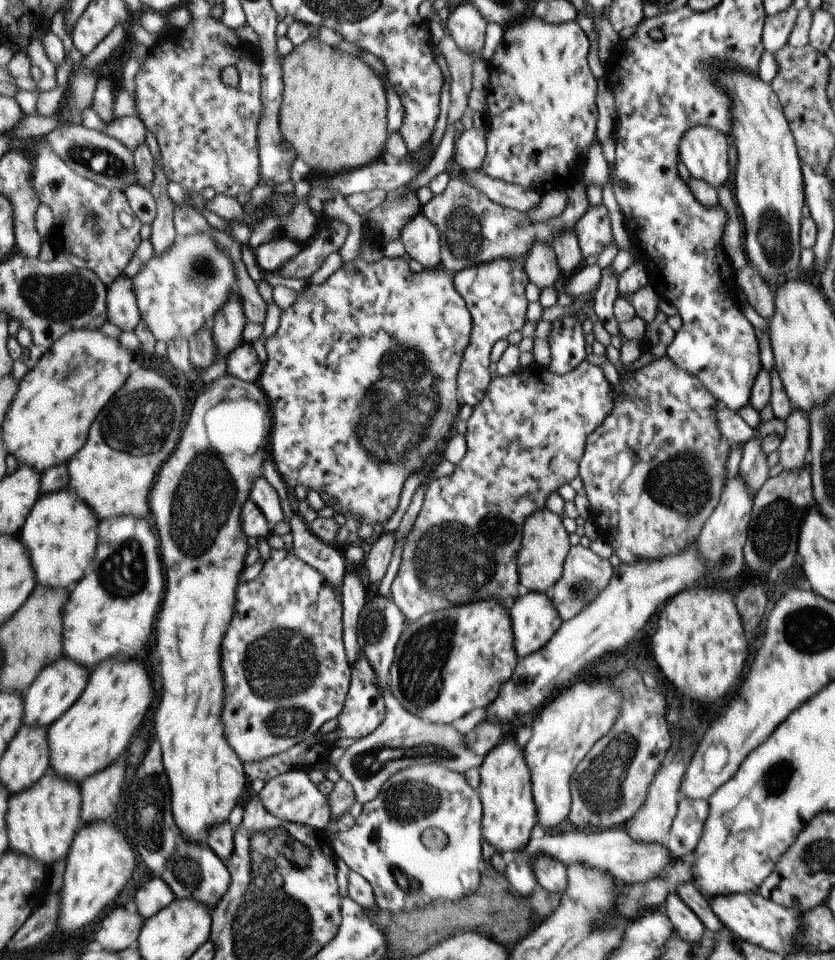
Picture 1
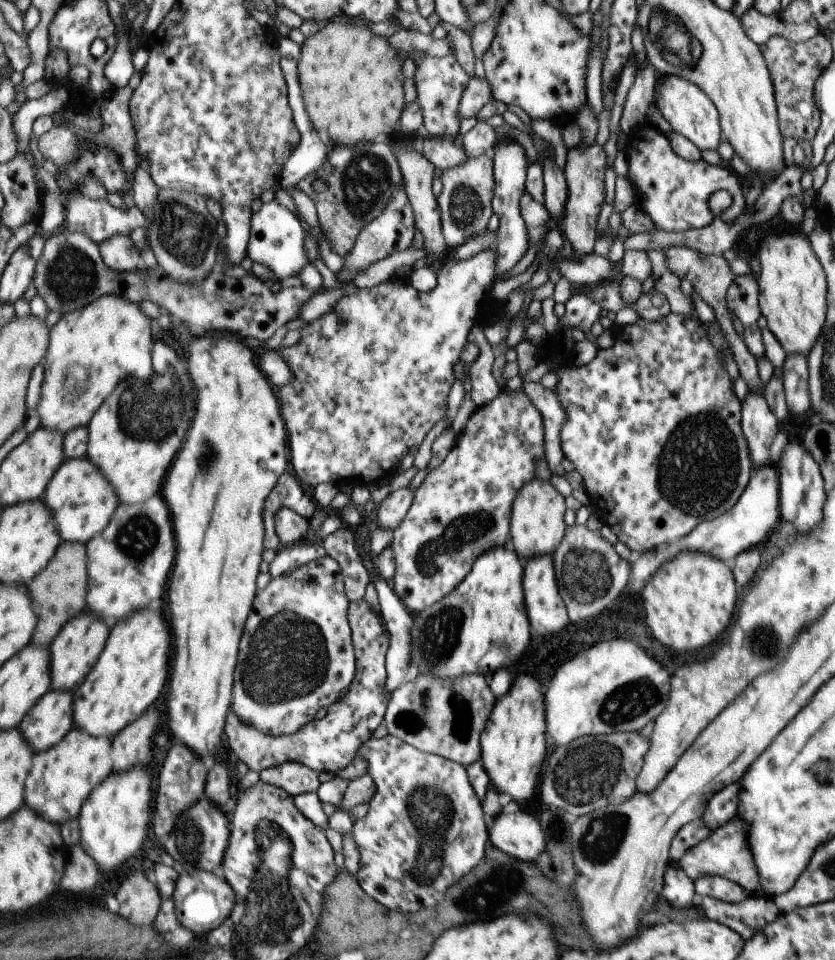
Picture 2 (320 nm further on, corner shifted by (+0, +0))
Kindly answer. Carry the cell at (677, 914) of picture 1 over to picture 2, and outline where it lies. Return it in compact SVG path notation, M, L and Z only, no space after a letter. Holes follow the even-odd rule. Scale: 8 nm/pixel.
M671 861L664 870L662 885L661 897L671 906L688 907L697 898L692 880Z

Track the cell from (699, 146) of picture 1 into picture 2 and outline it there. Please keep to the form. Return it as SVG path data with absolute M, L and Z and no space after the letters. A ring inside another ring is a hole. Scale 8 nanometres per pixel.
M675 75L658 76L653 89L653 103L672 130L692 142L700 151L713 150L723 140L715 106L690 80Z

